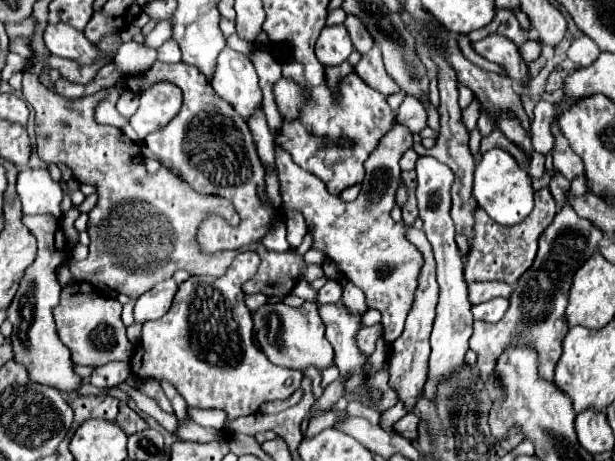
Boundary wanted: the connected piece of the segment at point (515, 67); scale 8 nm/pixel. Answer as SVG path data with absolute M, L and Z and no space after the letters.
M490 34L478 42L470 42L470 46L482 58L490 62L498 62L506 68L508 78L516 78L522 84L528 84L528 66L522 62L518 48L502 34Z

